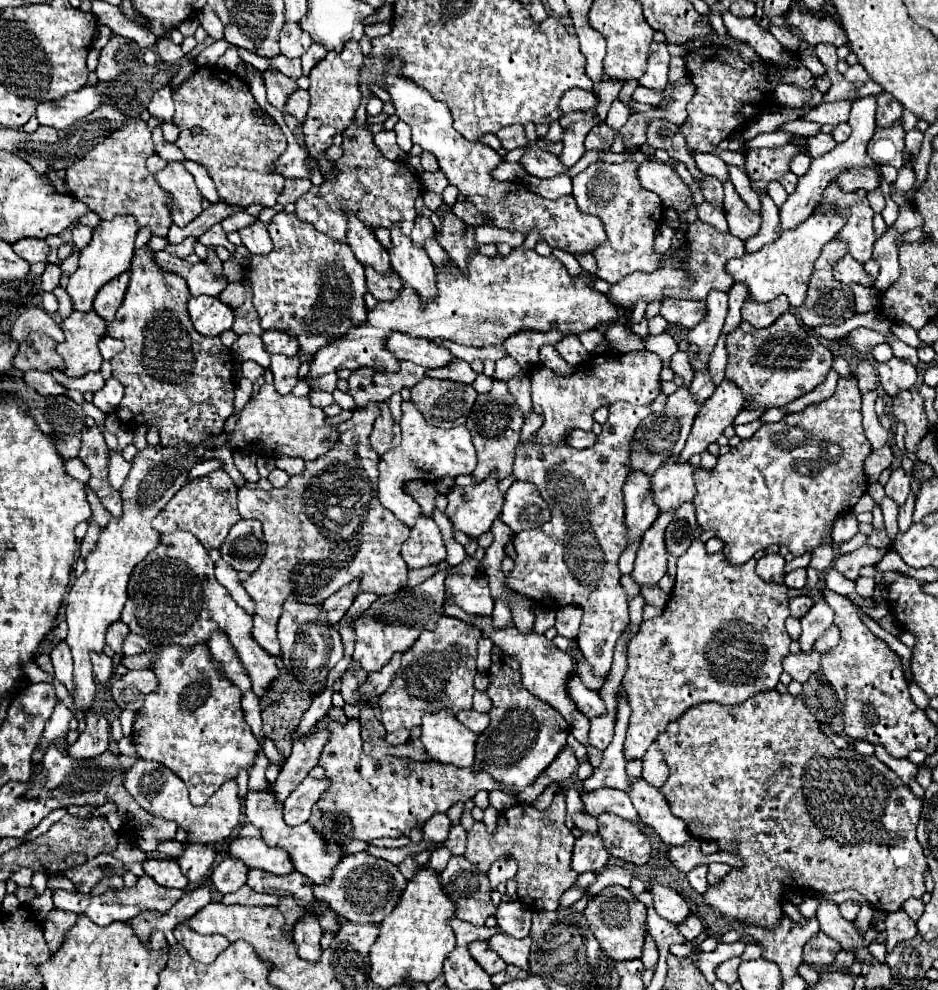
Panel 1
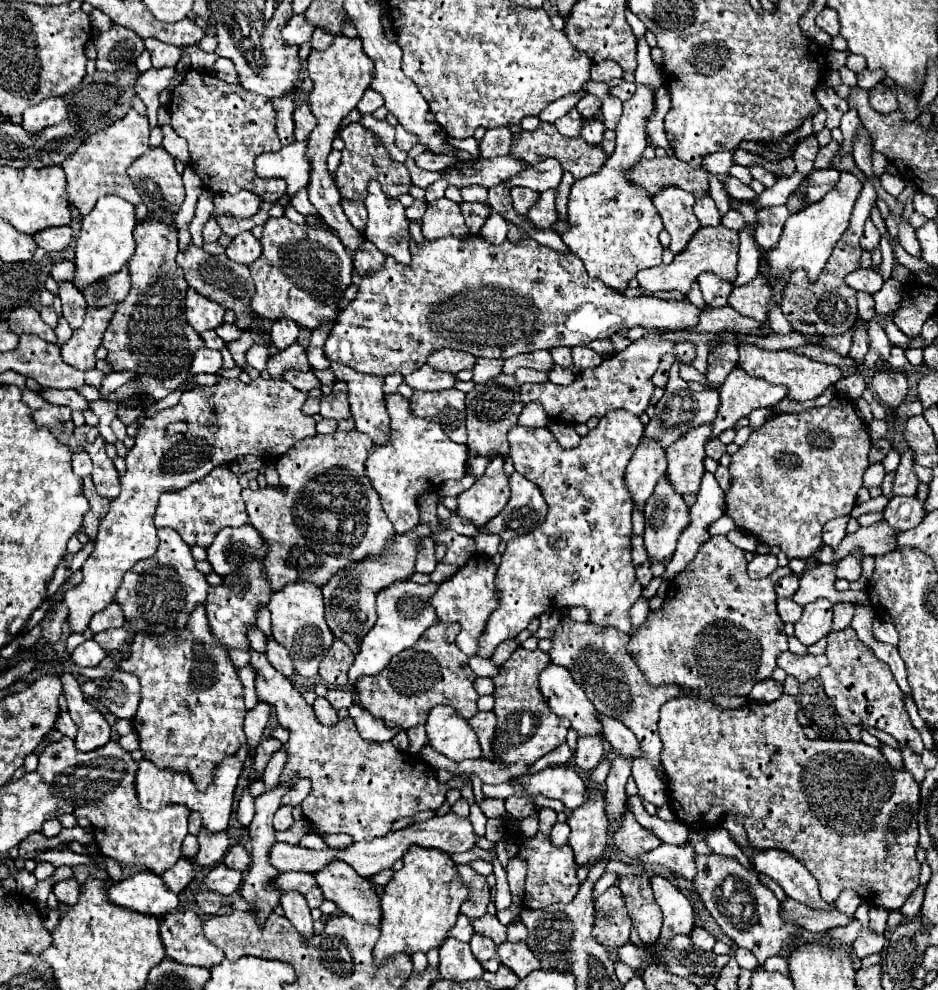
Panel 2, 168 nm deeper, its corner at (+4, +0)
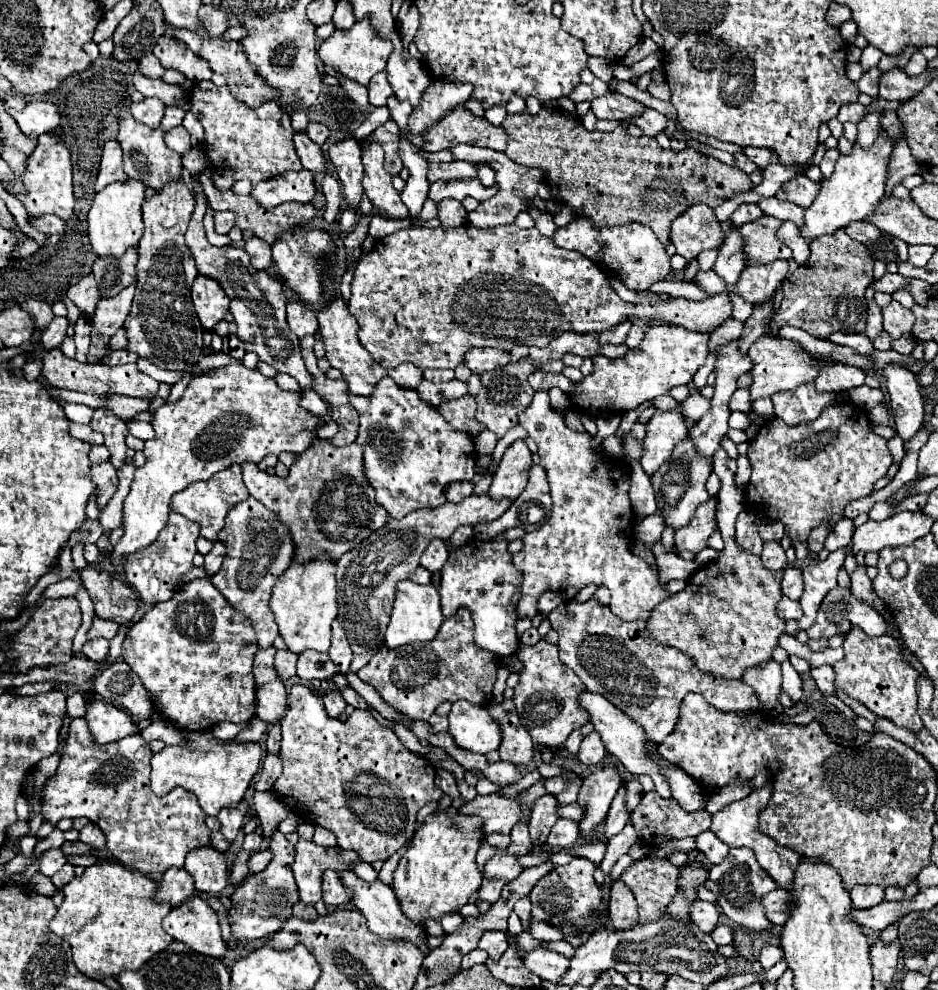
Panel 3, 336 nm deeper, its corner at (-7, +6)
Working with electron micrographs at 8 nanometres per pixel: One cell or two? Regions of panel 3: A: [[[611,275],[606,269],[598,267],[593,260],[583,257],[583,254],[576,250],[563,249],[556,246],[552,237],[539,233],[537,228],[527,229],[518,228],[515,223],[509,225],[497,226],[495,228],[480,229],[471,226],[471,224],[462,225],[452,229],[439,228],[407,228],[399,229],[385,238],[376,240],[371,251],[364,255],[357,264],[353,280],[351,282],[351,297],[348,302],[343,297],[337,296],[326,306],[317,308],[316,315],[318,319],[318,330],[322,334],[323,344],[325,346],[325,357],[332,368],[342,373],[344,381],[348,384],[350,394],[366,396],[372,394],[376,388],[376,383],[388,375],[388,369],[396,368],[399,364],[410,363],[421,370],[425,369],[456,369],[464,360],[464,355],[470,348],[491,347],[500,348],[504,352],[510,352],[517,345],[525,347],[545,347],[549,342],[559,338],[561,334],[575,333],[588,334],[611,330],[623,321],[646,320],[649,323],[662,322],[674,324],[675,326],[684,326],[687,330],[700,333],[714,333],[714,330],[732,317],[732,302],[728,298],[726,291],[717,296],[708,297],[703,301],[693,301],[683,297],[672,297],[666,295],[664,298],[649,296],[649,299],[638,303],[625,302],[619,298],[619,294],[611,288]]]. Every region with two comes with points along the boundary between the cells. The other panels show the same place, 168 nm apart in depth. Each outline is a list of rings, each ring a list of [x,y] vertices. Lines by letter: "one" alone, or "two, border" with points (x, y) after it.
A: two, border (347, 302), (347, 308), (356, 321), (358, 341), (376, 361), (387, 369)

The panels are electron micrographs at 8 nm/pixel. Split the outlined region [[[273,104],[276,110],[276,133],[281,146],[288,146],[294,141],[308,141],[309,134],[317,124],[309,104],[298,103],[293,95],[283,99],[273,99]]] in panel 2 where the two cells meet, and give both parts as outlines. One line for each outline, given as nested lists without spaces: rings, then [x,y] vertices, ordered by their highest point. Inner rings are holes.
[[[293,95],[283,99],[273,99],[274,109],[276,110],[276,133],[283,147],[295,141],[293,115],[297,103],[297,99]]]
[[[297,103],[296,111],[294,111],[295,123],[295,141],[305,142],[308,141],[309,134],[316,128],[316,117],[310,111],[309,104]]]

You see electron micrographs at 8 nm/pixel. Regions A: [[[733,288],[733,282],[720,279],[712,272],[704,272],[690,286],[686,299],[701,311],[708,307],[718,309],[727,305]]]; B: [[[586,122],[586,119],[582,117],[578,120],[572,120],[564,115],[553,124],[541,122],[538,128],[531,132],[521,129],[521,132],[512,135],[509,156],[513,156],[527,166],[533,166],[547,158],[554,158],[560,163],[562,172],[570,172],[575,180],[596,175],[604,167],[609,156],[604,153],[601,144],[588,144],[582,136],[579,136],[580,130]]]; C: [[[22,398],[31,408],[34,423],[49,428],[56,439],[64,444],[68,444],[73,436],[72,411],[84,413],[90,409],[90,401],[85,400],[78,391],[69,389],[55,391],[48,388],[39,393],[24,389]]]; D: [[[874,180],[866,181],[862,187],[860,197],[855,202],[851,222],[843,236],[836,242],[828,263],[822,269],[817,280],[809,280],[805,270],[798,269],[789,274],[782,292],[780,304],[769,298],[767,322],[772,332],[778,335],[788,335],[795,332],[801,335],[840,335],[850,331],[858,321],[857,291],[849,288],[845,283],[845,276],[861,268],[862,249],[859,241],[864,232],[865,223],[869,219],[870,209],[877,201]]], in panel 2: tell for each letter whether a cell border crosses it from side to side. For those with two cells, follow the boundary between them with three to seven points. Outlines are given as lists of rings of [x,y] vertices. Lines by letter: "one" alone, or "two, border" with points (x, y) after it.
A: two, border (697, 280), (703, 299), (710, 306)
B: two, border (554, 123), (553, 125), (562, 134), (578, 136)
C: two, border (39, 393), (43, 399), (73, 410)
D: two, border (779, 304), (783, 315), (795, 331)

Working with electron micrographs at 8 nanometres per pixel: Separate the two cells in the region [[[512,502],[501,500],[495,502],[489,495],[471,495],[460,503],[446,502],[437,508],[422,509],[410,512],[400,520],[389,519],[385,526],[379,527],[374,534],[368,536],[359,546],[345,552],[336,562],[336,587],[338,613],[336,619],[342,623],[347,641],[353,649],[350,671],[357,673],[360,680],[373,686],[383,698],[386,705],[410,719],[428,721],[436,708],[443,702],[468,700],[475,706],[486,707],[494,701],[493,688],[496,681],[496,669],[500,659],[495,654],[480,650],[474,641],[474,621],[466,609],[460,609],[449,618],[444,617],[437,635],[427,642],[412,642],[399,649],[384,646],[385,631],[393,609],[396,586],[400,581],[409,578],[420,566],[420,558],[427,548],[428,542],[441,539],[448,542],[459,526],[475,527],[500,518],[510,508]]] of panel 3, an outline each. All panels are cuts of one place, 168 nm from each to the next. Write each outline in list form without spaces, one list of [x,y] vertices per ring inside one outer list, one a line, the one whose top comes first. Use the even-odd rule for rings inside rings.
[[[471,495],[460,503],[446,502],[437,508],[410,512],[400,520],[389,519],[359,546],[345,552],[336,562],[338,613],[347,641],[353,649],[350,671],[357,673],[369,663],[371,657],[384,646],[385,631],[393,609],[396,586],[409,578],[420,566],[420,558],[428,542],[441,539],[448,542],[459,526],[475,527],[500,518],[512,502],[495,502],[489,495]]]
[[[460,609],[457,614],[449,618],[444,617],[437,635],[427,642],[412,642],[399,649],[390,649],[383,646],[373,654],[369,663],[357,671],[362,682],[373,686],[383,698],[386,705],[391,706],[399,713],[410,719],[428,721],[435,713],[436,708],[443,702],[468,700],[475,706],[486,707],[494,701],[493,688],[496,681],[496,669],[500,659],[495,654],[480,650],[474,641],[474,621],[466,609]]]

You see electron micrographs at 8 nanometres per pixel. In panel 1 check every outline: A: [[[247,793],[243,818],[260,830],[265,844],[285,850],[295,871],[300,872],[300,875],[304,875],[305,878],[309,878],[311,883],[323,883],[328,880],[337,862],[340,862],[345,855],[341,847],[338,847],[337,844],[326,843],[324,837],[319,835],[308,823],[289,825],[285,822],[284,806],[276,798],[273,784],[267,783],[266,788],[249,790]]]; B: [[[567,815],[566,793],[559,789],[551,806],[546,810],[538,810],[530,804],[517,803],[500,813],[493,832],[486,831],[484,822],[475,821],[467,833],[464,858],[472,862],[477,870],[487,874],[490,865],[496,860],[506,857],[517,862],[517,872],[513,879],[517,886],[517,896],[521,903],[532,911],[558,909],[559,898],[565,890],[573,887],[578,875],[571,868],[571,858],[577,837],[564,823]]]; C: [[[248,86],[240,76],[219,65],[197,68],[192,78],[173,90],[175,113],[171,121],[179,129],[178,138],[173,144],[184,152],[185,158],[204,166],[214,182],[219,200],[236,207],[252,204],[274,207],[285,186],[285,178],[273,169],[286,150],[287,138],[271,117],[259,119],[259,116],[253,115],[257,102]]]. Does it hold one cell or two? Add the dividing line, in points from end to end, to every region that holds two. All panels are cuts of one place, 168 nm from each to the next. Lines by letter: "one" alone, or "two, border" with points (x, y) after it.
A: one
B: one
C: one

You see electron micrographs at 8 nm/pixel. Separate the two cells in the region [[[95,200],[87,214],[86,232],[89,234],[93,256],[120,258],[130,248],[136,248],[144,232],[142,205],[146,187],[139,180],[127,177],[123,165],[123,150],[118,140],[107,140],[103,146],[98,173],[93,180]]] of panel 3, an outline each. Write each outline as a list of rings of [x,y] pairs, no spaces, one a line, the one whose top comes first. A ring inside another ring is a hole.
[[[116,139],[107,140],[103,146],[96,179],[92,182],[94,191],[100,192],[109,184],[115,182],[125,183],[129,179],[123,165],[121,145]]]
[[[139,180],[115,182],[95,194],[93,206],[87,214],[86,232],[89,234],[93,256],[98,258],[120,258],[130,248],[136,248],[144,232],[142,205],[145,197],[145,184]]]

